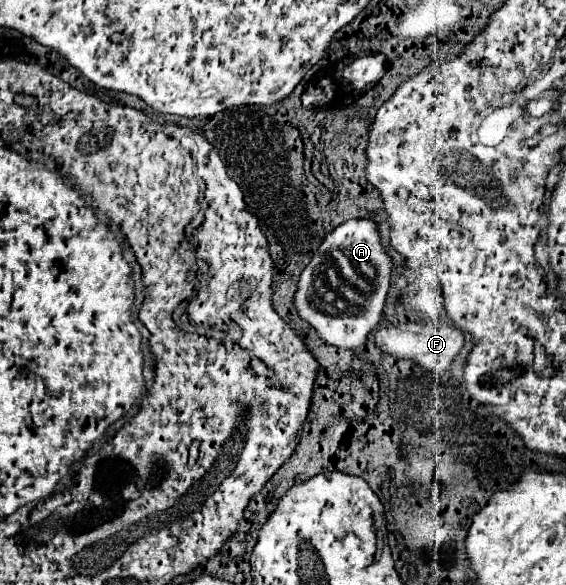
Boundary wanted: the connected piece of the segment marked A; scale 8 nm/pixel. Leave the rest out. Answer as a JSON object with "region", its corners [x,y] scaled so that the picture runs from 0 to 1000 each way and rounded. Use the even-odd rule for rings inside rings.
{"region":[[[657,373],[615,376],[572,407],[562,431],[537,458],[523,499],[523,530],[537,550],[558,561],[569,585],[590,588],[597,595],[636,595],[647,588],[650,571],[678,547],[678,520],[689,496],[689,462],[693,438],[675,421],[668,383]]]}

